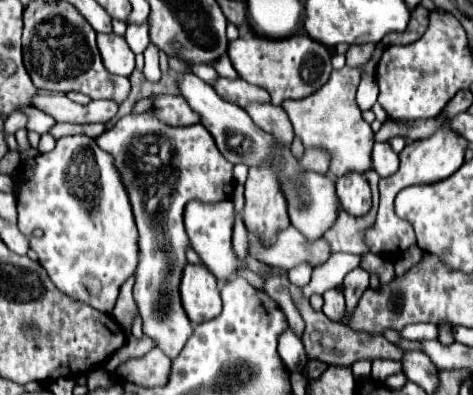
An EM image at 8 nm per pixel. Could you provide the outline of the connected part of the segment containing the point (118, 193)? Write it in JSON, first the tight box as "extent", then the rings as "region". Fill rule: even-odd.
{"extent":[17,137,139,313],"region":[[[63,137],[57,139],[57,147],[51,153],[37,157],[35,167],[21,171],[21,181],[23,189],[17,199],[19,231],[29,239],[29,247],[39,255],[39,263],[47,271],[49,279],[73,301],[81,301],[103,313],[111,313],[119,295],[119,287],[137,269],[139,253],[133,209],[113,155],[105,153],[91,137]],[[35,229],[43,229],[41,239],[33,237]]]}

